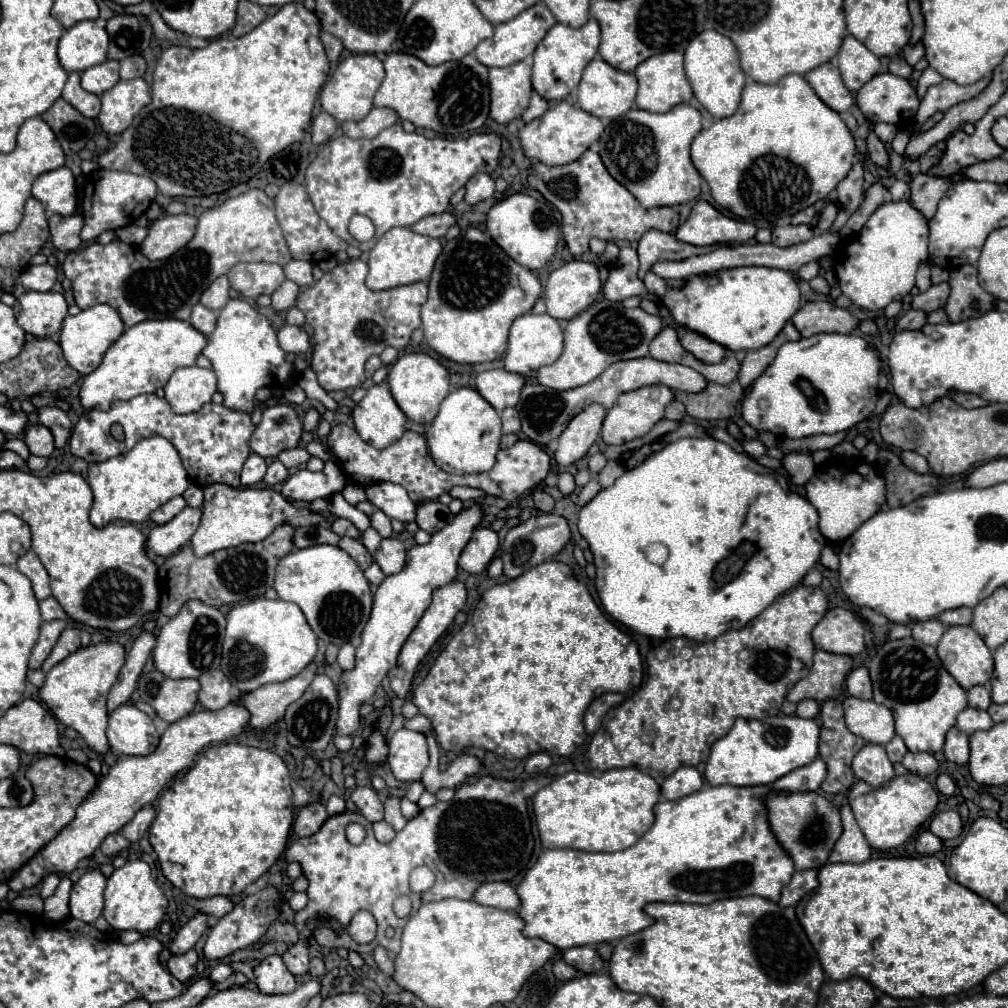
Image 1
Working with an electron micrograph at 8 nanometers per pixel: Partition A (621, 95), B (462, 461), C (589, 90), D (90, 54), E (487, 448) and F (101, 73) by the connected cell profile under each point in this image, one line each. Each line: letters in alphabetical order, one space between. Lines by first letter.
A C
B E
D
F

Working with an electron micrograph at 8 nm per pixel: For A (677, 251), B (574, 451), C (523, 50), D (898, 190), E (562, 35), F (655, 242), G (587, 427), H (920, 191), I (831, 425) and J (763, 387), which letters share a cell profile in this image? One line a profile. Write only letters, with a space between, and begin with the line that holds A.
A F
B G
C
D
E
H
I J

